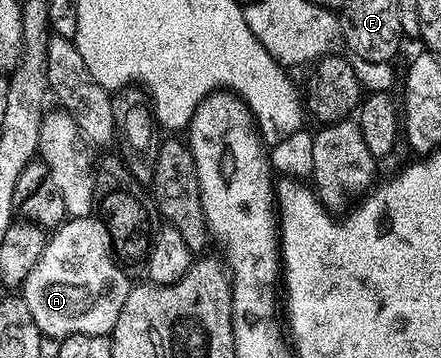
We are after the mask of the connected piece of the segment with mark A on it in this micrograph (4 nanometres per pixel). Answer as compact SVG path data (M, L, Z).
M97 216L71 217L49 234L36 267L20 286L20 295L36 319L43 338L61 339L72 335L113 334L116 319L132 288L111 247L106 224Z

